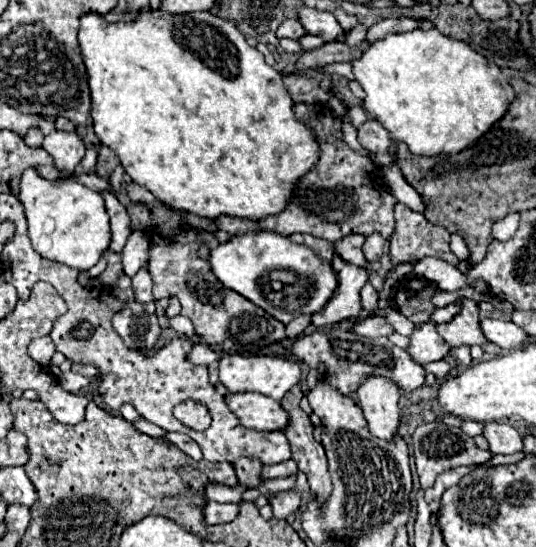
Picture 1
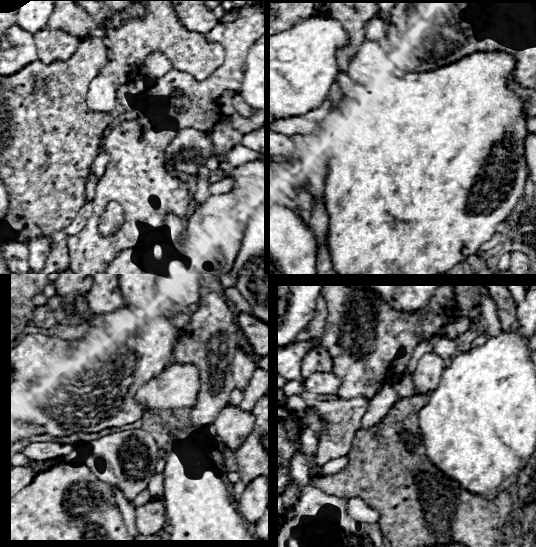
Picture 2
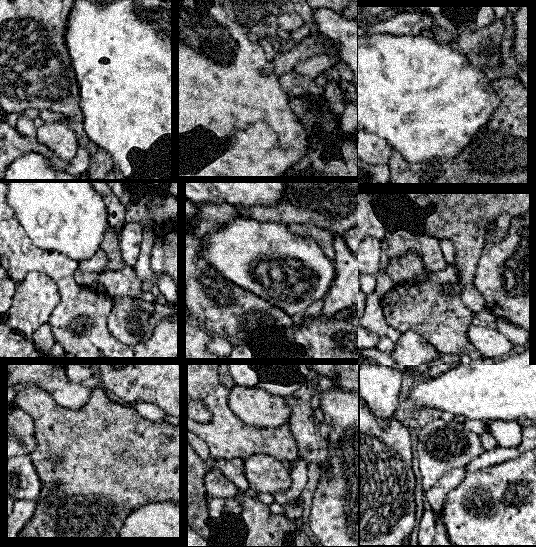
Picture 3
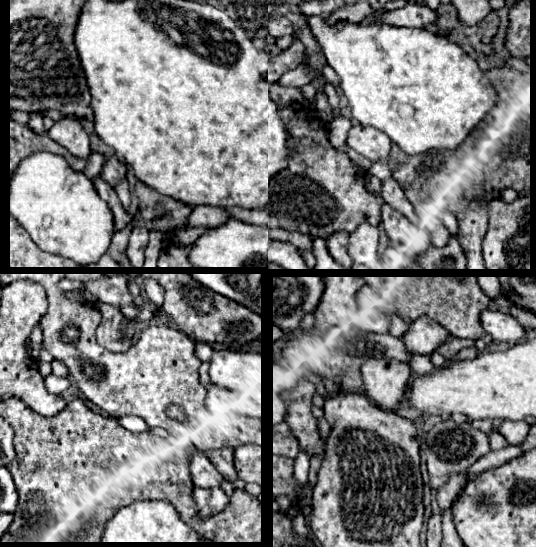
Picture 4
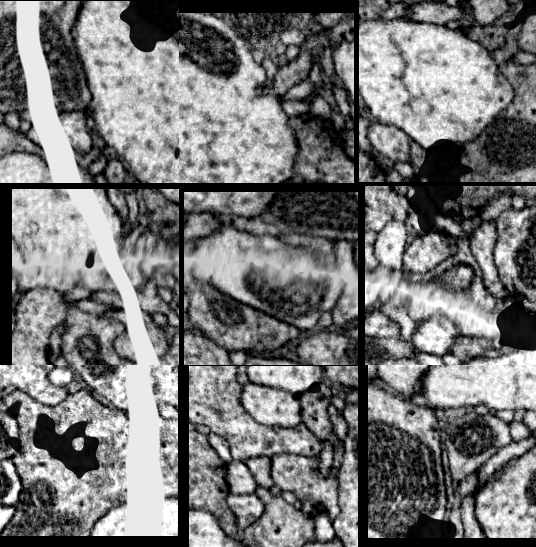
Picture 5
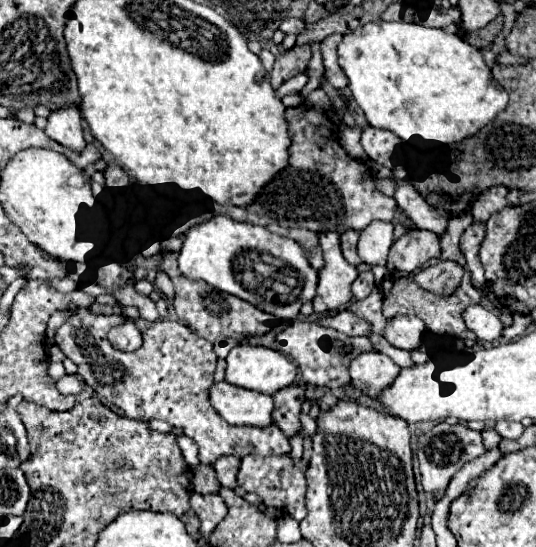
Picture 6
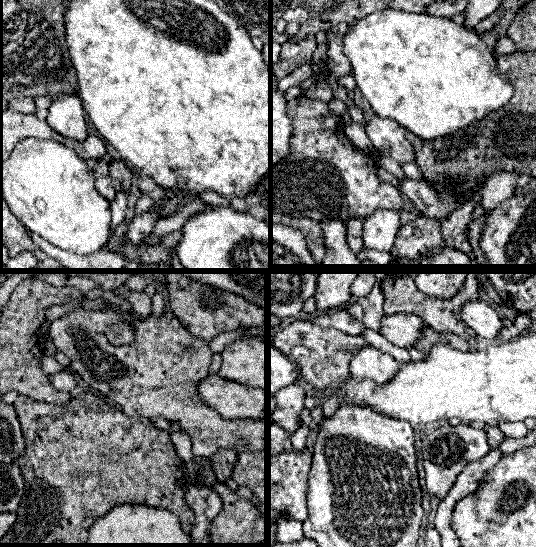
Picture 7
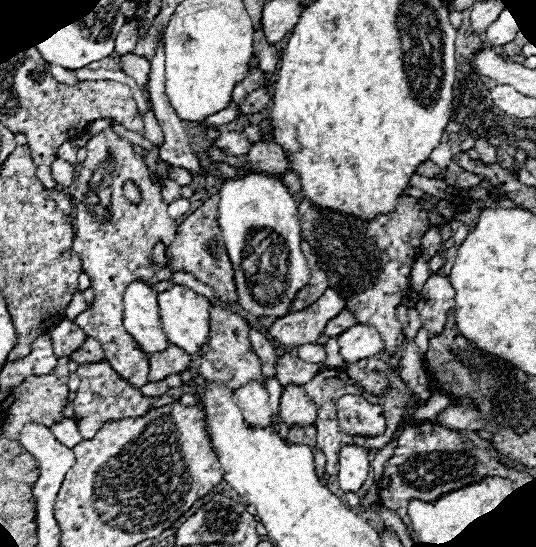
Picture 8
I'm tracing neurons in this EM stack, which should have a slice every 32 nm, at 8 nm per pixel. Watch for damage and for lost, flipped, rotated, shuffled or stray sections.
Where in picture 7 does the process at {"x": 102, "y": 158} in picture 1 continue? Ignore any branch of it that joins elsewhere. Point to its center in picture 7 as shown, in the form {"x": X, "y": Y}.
{"x": 122, "y": 176}

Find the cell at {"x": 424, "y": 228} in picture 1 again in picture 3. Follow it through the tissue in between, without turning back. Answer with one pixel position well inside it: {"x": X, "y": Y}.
{"x": 401, "y": 238}

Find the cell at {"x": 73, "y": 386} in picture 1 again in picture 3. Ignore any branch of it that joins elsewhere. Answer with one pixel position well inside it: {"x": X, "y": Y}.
{"x": 78, "y": 373}

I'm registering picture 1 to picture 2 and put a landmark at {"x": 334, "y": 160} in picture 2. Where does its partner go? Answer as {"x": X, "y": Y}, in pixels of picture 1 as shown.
{"x": 167, "y": 197}

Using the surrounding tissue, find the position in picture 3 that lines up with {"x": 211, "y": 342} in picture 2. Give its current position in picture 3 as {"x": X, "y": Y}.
{"x": 345, "y": 347}

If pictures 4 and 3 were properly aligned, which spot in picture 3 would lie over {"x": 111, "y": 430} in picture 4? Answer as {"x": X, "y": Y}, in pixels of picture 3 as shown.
{"x": 132, "y": 419}

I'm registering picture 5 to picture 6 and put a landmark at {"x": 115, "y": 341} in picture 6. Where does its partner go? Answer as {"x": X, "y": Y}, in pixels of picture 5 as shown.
{"x": 122, "y": 350}

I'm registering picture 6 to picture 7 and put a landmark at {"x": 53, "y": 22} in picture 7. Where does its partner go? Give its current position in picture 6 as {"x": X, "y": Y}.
{"x": 50, "y": 28}

